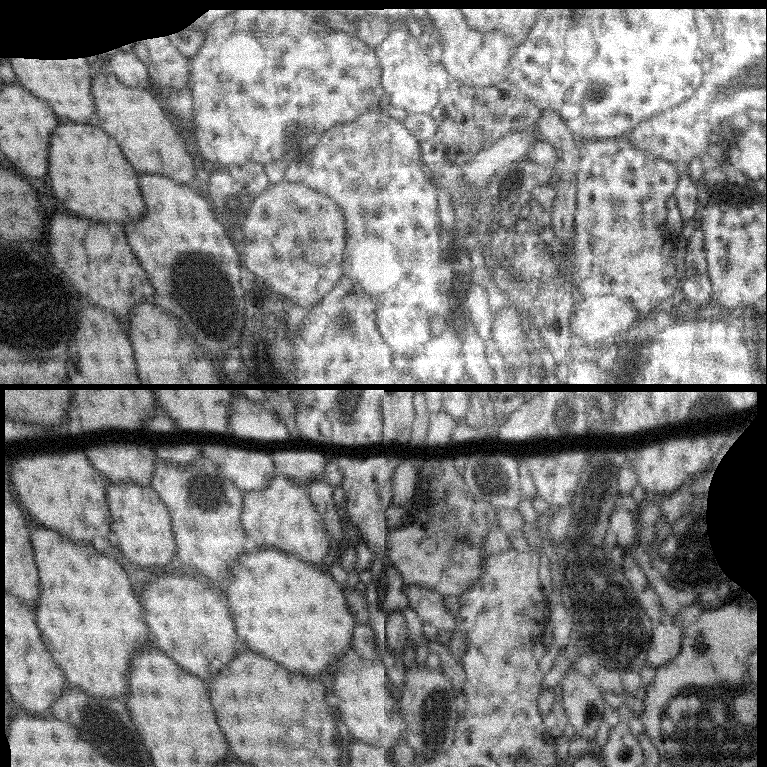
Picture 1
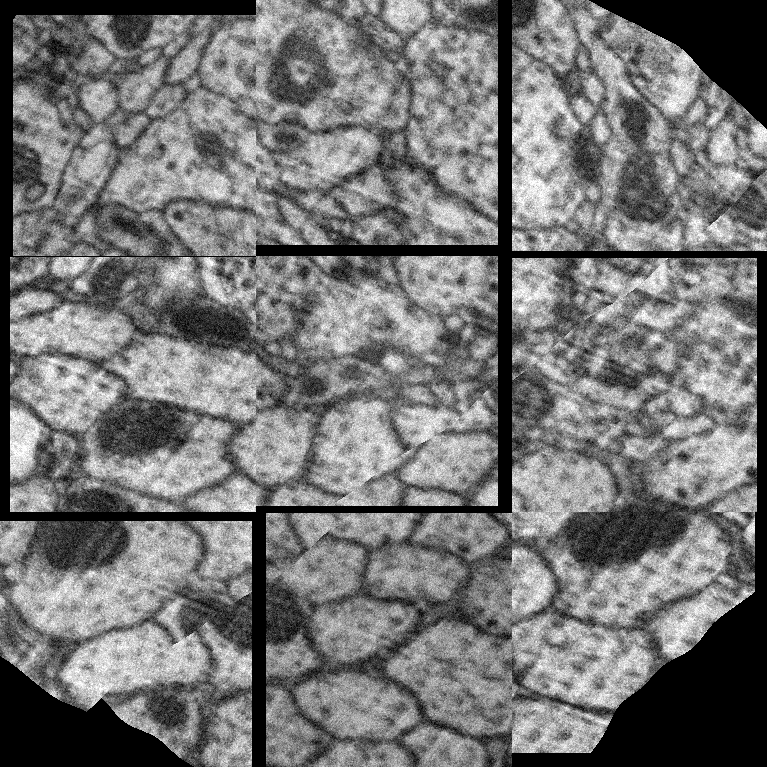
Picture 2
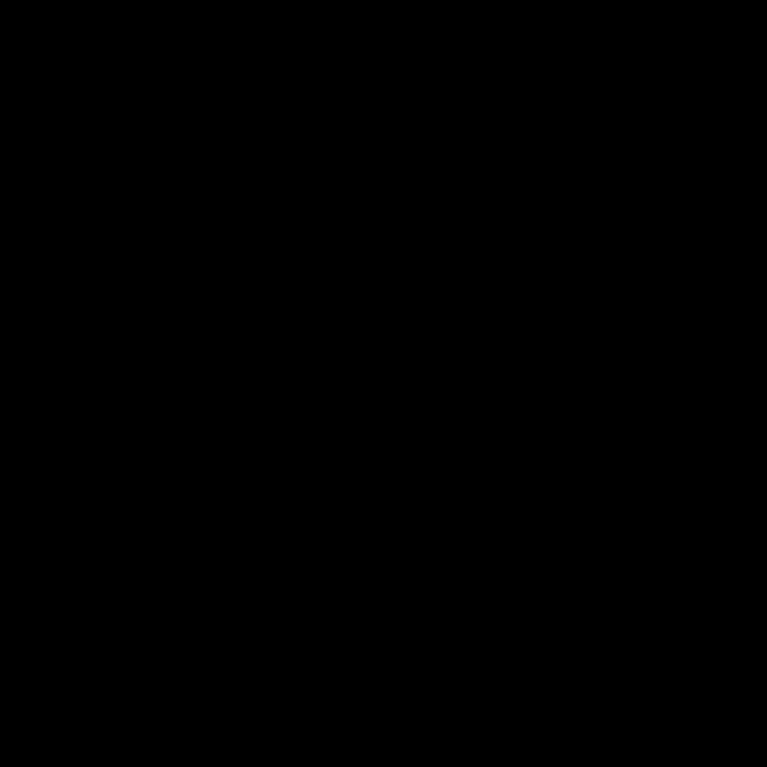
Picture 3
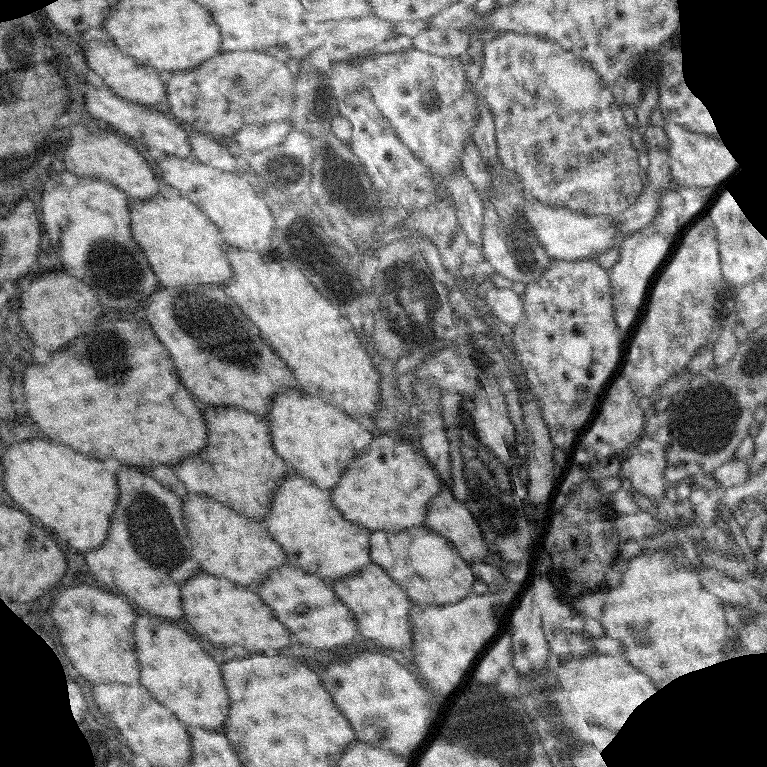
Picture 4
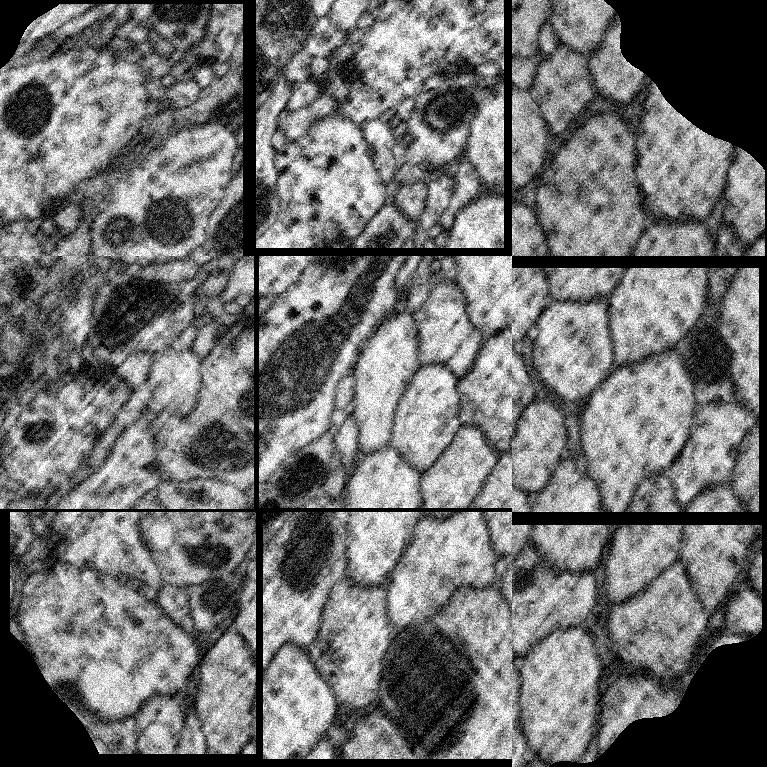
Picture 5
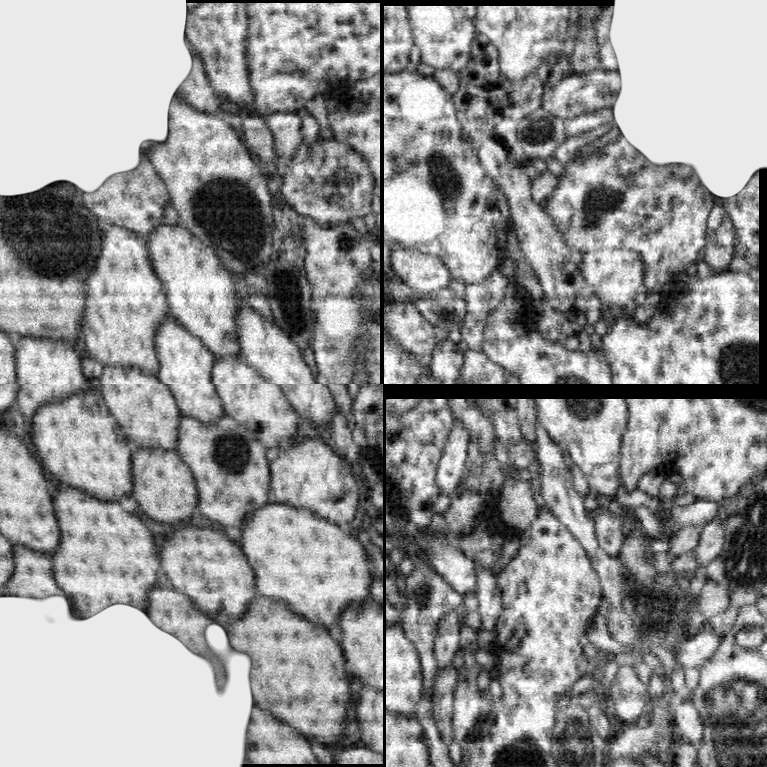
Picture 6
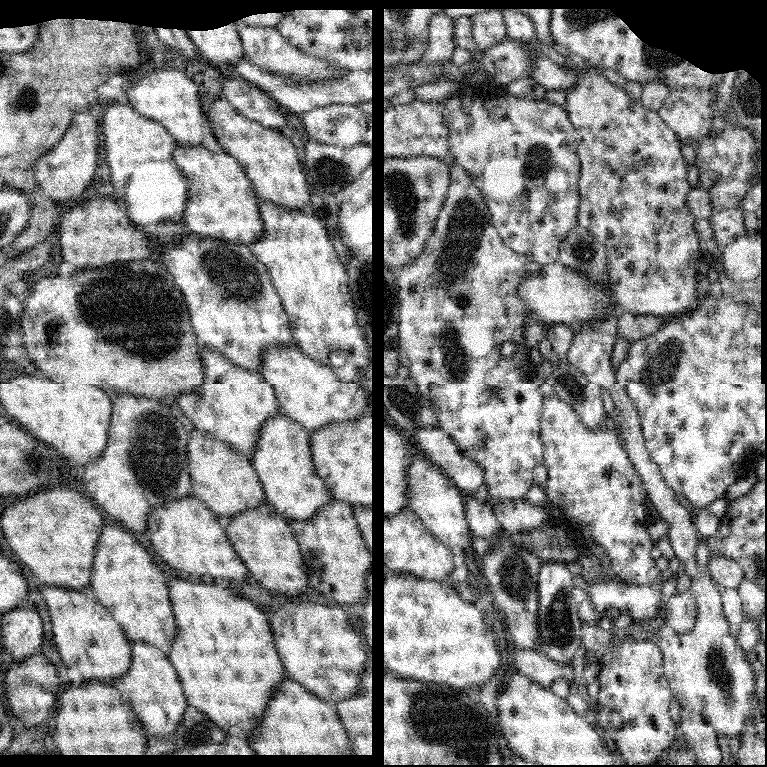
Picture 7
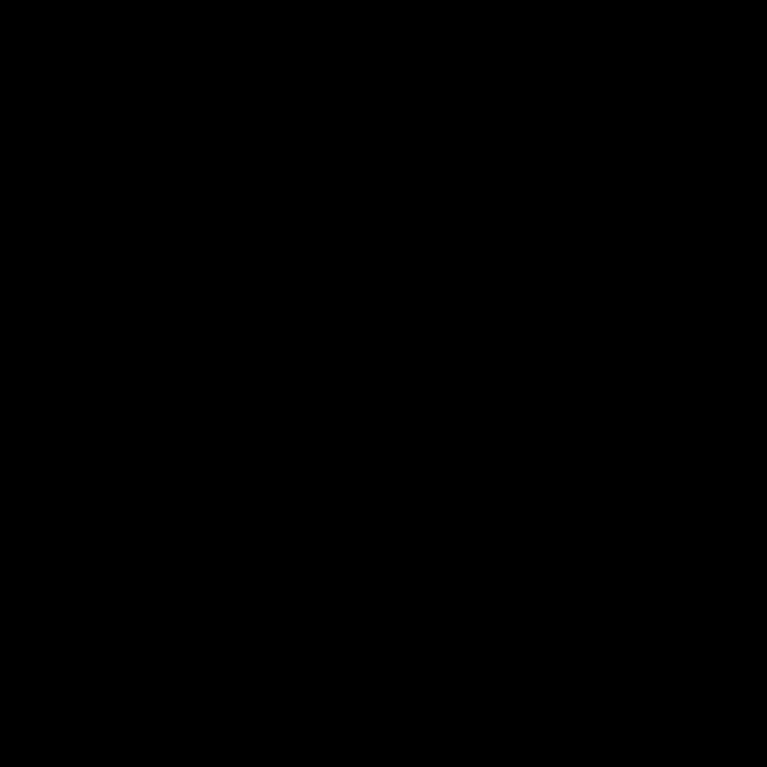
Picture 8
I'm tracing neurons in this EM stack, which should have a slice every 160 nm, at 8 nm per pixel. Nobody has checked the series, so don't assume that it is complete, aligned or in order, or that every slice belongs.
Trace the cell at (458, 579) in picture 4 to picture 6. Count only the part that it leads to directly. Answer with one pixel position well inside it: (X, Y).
(313, 476)

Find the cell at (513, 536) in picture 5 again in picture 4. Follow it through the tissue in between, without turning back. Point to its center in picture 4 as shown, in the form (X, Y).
(226, 542)

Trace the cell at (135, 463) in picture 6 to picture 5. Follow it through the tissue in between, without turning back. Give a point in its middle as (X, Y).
(527, 460)

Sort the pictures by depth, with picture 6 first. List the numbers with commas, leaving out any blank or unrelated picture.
6, 1, 5, 7, 2, 4

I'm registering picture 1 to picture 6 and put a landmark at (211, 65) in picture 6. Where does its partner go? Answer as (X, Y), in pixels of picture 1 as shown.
(170, 126)

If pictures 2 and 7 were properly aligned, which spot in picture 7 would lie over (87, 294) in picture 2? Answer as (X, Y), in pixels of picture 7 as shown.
(322, 159)

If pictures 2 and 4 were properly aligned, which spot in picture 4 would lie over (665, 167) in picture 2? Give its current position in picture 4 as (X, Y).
(747, 431)

